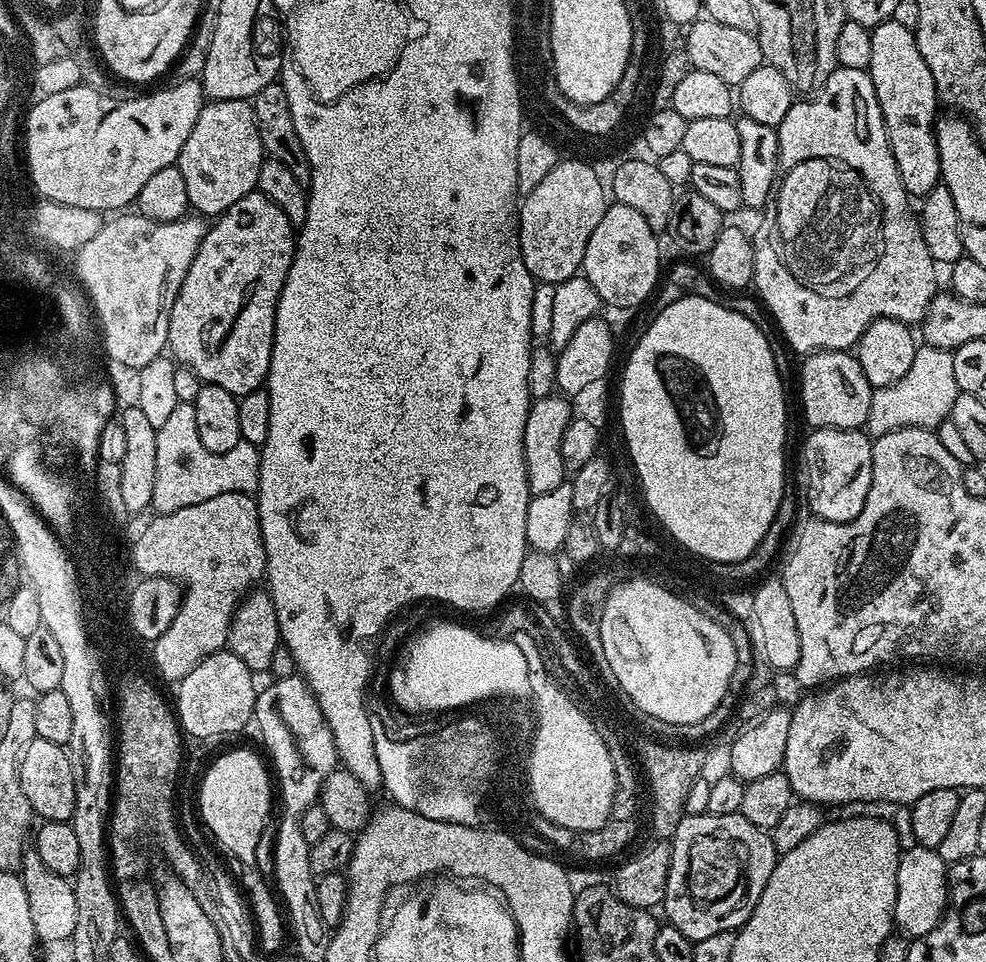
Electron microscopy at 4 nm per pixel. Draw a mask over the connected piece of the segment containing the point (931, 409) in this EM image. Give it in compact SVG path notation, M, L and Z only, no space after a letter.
M927 346L917 347L914 366L910 366L906 378L898 378L890 386L875 389L870 402L870 414L866 425L873 437L890 434L899 428L931 428L935 430L943 420L949 419L954 402L961 390L954 378L954 358L946 349Z

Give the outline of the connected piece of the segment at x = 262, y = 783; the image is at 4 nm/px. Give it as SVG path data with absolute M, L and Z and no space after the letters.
M236 748L220 756L208 768L200 784L200 816L212 836L240 864L252 864L256 860L256 847L268 820L268 807L274 800L274 788L268 785L270 772L252 752Z

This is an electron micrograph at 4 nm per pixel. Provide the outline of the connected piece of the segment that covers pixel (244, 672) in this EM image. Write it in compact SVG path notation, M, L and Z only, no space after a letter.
M221 650L210 654L186 678L178 681L180 688L174 699L174 711L179 719L181 729L200 740L211 736L232 736L244 727L251 725L256 711L256 694L254 673L233 652Z

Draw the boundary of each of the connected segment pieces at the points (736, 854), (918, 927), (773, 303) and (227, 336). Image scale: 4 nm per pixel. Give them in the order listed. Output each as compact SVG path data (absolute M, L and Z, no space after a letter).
M739 812L717 816L686 814L671 841L670 874L662 905L667 923L678 926L694 942L742 927L758 898L762 898L778 859L771 835L754 826L754 822L746 822Z
M913 843L912 848L905 847L900 853L898 862L898 890L894 902L892 919L895 927L908 938L919 938L930 934L934 926L938 926L944 918L948 902L948 868L944 859L938 855L934 848L923 848L922 845Z
M836 67L815 95L792 103L776 133L781 169L793 168L798 166L798 162L806 162L810 158L834 158L846 162L846 166L854 166L880 205L882 225L880 256L870 274L862 278L862 286L858 286L854 294L838 298L804 288L774 251L773 241L771 244L764 236L752 236L755 295L789 349L796 354L821 350L846 352L855 349L864 331L882 318L894 318L909 326L919 325L938 293L938 265L932 259L930 250L926 250L920 217L914 211L908 191L902 186L898 162L894 162L886 126L882 122L878 94L874 94L874 82L867 71Z
M258 190L238 198L234 206L215 217L190 262L190 270L186 270L182 290L178 290L170 310L167 351L172 352L177 365L188 368L201 382L222 386L222 390L237 398L265 387L274 346L276 307L296 253L296 238L286 214Z

